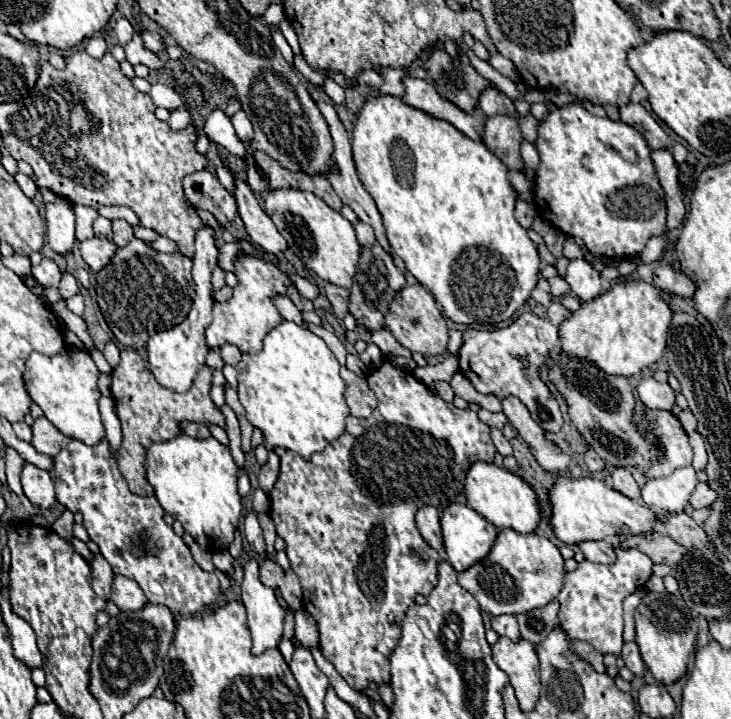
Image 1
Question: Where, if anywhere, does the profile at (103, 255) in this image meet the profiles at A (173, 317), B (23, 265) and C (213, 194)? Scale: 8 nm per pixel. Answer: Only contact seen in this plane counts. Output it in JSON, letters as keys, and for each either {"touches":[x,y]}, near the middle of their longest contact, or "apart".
{"A":{"touches":[108,263]},"B":"apart","C":"apart"}

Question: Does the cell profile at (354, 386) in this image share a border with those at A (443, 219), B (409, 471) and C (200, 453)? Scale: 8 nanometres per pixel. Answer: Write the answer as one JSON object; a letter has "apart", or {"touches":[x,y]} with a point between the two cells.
{"A":"apart","B":{"touches":[375,406]},"C":"apart"}

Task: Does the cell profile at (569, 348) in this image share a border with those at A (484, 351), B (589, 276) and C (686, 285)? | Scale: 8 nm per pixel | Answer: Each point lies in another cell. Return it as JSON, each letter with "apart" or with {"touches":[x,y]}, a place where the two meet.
{"A":{"touches":[559,339]},"B":{"touches":[591,299]},"C":{"touches":[662,290]}}

